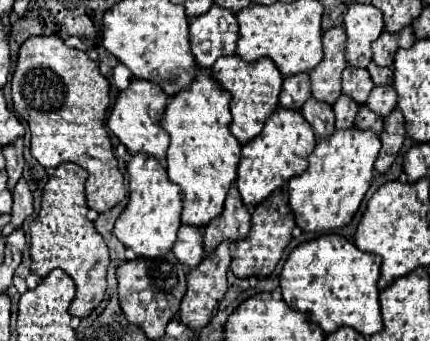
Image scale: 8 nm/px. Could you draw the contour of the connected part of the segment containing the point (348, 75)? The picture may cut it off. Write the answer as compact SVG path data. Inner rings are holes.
M348 65L342 75L342 93L350 95L356 103L364 103L368 99L368 93L372 91L374 83L366 69L358 69L354 65Z

